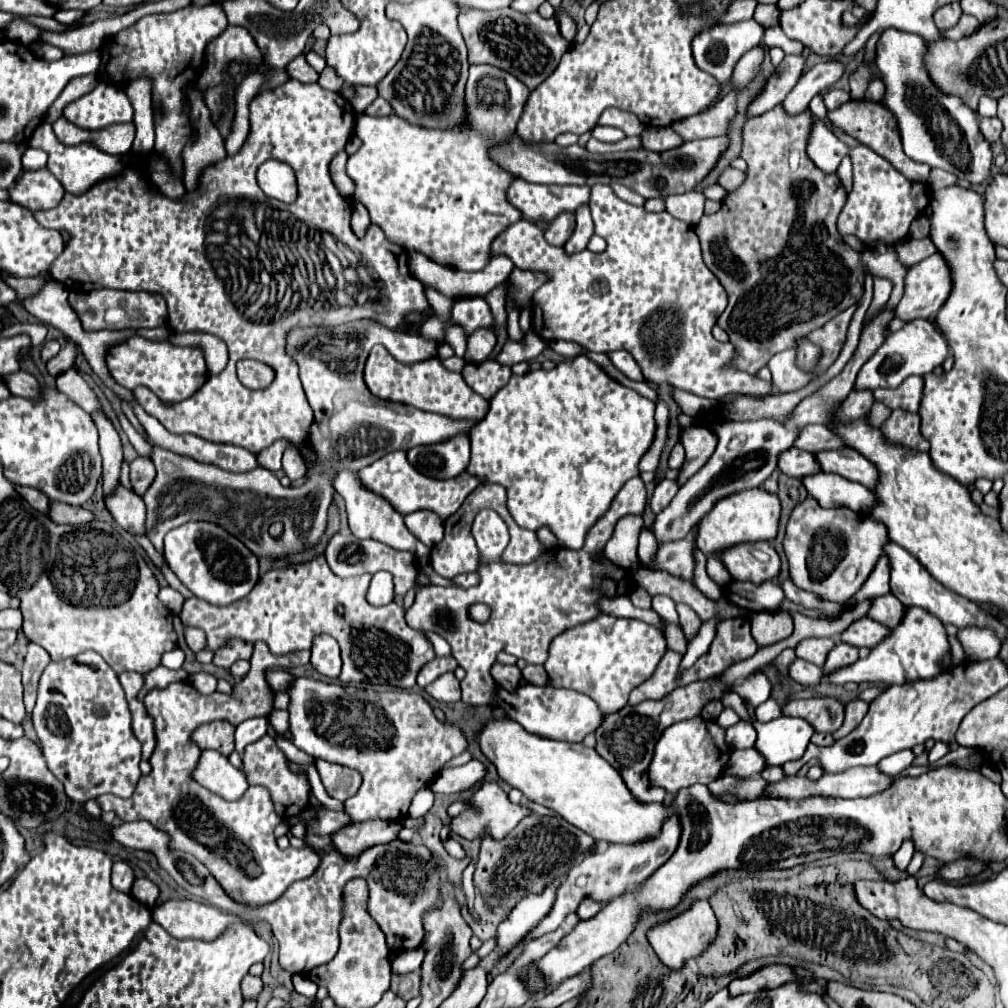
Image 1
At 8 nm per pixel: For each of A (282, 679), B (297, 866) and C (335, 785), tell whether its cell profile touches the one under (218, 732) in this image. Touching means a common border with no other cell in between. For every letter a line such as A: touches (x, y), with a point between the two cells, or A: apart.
A: apart
B: touches (204, 723)
C: apart

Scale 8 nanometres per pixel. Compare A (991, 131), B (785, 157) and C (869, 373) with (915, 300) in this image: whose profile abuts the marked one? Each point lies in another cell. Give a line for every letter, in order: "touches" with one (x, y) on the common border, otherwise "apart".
A: apart
B: touches (903, 286)
C: touches (920, 318)

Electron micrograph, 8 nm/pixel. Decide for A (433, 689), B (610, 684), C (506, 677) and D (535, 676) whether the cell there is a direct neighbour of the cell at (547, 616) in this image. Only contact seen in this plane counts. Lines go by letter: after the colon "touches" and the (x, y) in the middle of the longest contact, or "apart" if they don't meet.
A: touches (461, 691)
B: touches (566, 630)
C: touches (492, 675)
D: touches (535, 664)

